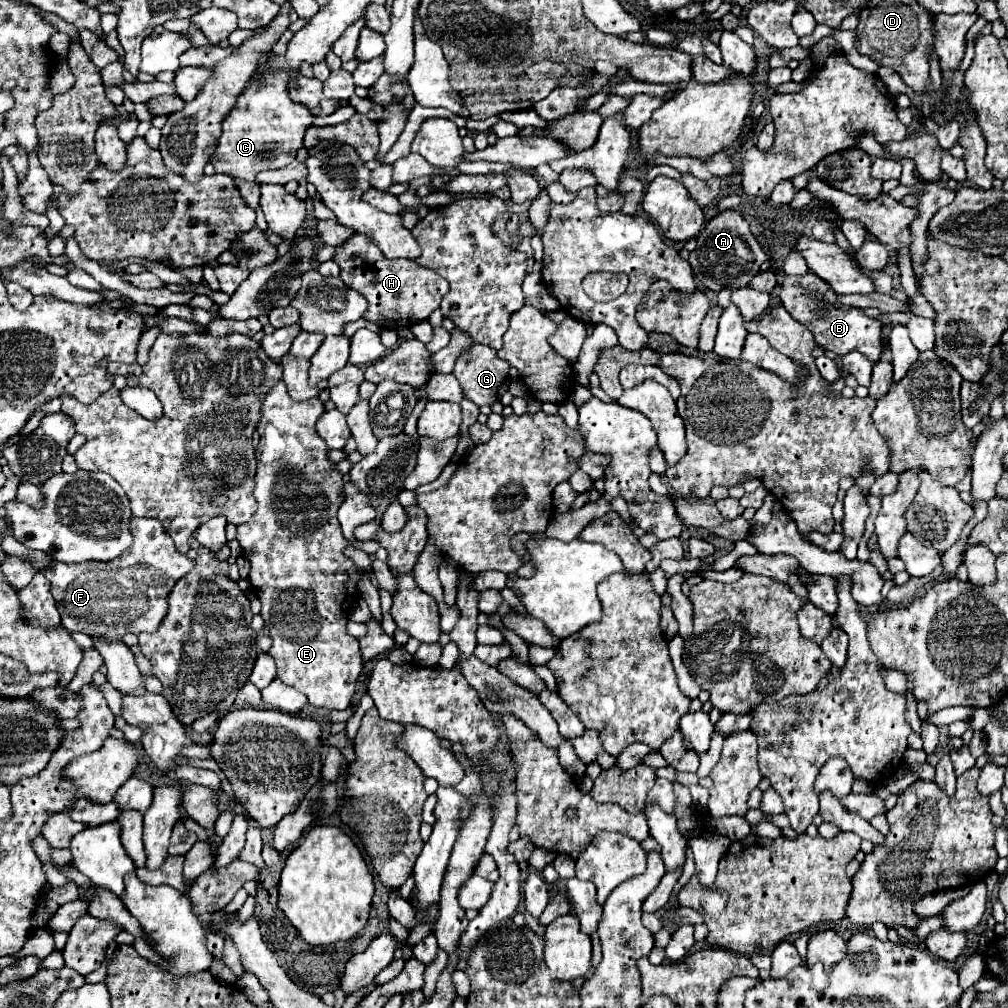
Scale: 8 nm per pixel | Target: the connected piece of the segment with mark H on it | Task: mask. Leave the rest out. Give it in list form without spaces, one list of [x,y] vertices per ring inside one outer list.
[[[351,235],[343,245],[339,245],[333,261],[341,267],[339,277],[343,283],[367,299],[369,307],[363,317],[379,327],[413,327],[419,321],[427,321],[429,315],[439,309],[443,295],[449,291],[449,283],[441,275],[435,275],[417,263],[407,259],[383,259],[379,247],[375,247],[375,243],[363,235]]]

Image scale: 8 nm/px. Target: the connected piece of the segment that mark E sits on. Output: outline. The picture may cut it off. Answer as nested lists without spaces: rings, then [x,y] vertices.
[[[279,381],[265,395],[261,421],[257,427],[261,441],[257,447],[257,475],[253,493],[259,509],[247,523],[237,527],[237,541],[243,547],[245,559],[251,563],[249,583],[263,605],[261,617],[273,639],[269,655],[273,655],[277,663],[277,677],[307,695],[309,703],[315,707],[347,709],[355,695],[355,681],[363,671],[359,641],[347,633],[347,613],[353,599],[359,597],[357,585],[361,579],[361,569],[343,553],[349,545],[337,521],[337,509],[343,503],[343,481],[341,473],[337,471],[337,463],[327,457],[327,445],[315,431],[315,423],[323,413],[325,407],[317,397],[293,401],[287,395],[283,381]]]

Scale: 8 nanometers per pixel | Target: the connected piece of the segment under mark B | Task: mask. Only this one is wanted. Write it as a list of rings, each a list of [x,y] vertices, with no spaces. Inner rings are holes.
[[[807,273],[805,277],[785,275],[781,283],[781,301],[787,313],[799,323],[803,323],[815,337],[815,343],[835,355],[847,355],[851,351],[859,351],[869,361],[877,363],[883,351],[881,345],[881,323],[863,313],[863,309],[843,307],[837,303],[835,291],[831,291],[829,283],[823,283],[817,275]]]

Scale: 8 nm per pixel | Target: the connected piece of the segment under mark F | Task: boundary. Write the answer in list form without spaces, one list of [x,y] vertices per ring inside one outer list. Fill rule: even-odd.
[[[133,517],[131,535],[135,537],[133,547],[129,547],[119,559],[113,559],[111,563],[91,561],[91,563],[69,565],[69,563],[53,561],[45,569],[45,577],[51,583],[51,593],[61,613],[63,627],[67,631],[81,631],[91,637],[103,635],[103,639],[119,639],[119,641],[123,639],[125,633],[139,635],[141,631],[147,631],[147,633],[157,631],[161,619],[167,615],[167,607],[169,607],[167,595],[171,593],[173,585],[195,567],[195,561],[175,549],[175,545],[171,543],[171,537],[163,531],[157,519],[135,519]]]

